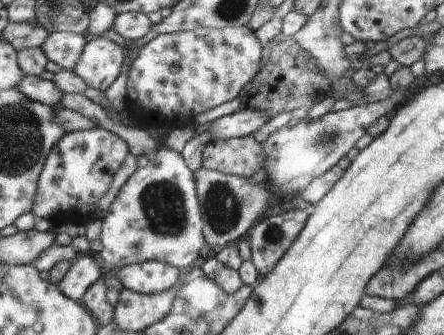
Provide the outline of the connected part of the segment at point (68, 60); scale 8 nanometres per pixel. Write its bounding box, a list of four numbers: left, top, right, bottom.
[41,32,87,70]

